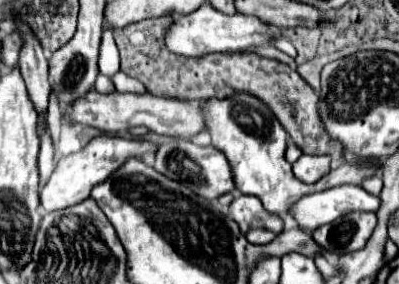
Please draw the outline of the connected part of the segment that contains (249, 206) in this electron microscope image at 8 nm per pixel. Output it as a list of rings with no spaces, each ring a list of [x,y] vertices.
[[[242,194],[242,196],[234,198],[234,202],[230,204],[230,214],[238,222],[242,232],[246,232],[252,226],[260,226],[260,228],[268,228],[278,234],[284,228],[284,222],[278,216],[266,212],[262,208],[262,202],[258,202],[258,198],[254,198],[254,196]]]

